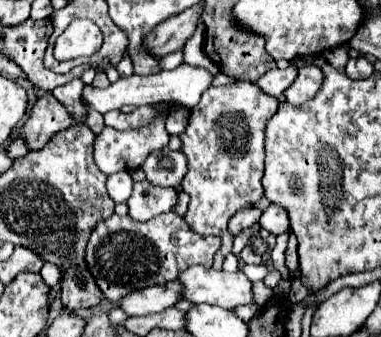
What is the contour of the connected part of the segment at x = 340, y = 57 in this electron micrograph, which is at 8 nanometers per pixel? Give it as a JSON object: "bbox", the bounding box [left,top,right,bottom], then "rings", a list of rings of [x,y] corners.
{"bbox":[325,45,349,71],"rings":[[[341,45],[341,47],[335,47],[335,49],[331,49],[331,51],[325,51],[325,59],[327,59],[337,71],[343,71],[343,69],[345,69],[345,63],[349,61],[347,45]]]}

